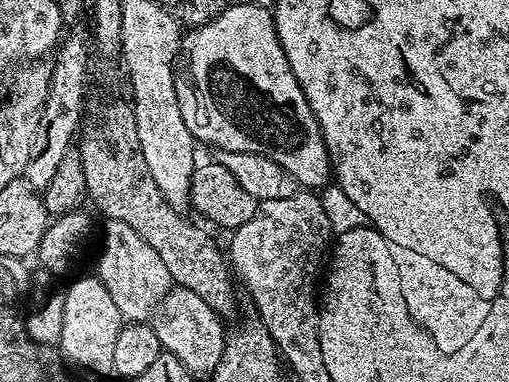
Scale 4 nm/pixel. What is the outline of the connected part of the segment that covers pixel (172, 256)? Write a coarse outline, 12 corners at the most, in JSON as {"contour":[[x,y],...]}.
{"contour":[[132,106],[80,132],[92,206],[131,225],[176,286],[237,307],[226,252],[159,193]]}

